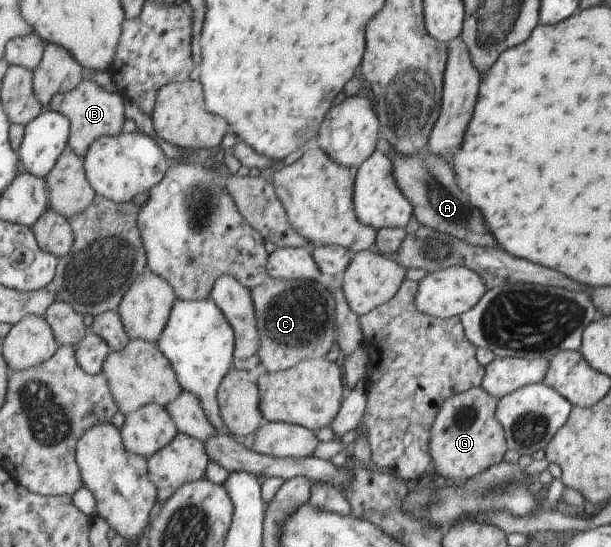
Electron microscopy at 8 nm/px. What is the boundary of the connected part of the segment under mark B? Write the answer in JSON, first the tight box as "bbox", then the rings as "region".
{"bbox":[49,78,123,157],"region":[[[84,78],[72,91],[61,93],[49,104],[49,108],[62,112],[71,121],[71,136],[68,146],[82,157],[87,156],[91,146],[104,136],[117,136],[123,126],[123,98],[116,92],[108,92],[97,82]]]}

